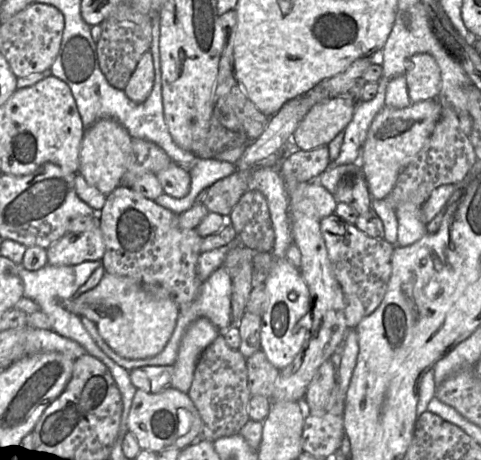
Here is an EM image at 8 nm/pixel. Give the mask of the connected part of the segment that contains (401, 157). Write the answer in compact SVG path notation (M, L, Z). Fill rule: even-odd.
M439 98L411 103L402 109L384 106L373 119L360 156L360 170L373 199L384 199L400 173L416 158L439 121Z

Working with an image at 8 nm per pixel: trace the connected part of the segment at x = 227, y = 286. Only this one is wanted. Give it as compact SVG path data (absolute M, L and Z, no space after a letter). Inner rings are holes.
M223 267L215 270L204 282L201 283L199 292L196 298L179 307L179 314L176 321L175 329L167 342L164 349L157 355L145 359L127 359L115 353L101 338L95 324L84 316L80 316L81 321L97 344L97 346L116 364L127 371L135 368L146 366L166 366L173 365L177 359L178 349L181 339L189 327L189 325L200 317L208 318L220 331L225 331L231 325L231 295L232 295L232 278L228 275Z

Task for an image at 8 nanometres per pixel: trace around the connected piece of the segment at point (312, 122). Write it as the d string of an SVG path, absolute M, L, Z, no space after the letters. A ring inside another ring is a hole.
M343 97L316 104L296 127L291 147L308 151L327 146L350 123L356 105Z

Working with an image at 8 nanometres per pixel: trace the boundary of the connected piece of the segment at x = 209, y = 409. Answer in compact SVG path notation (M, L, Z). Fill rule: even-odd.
M220 333L202 352L194 371L188 395L202 420L199 439L214 442L218 438L239 434L250 419L248 403L251 394L248 386L246 358L237 350L231 349Z

